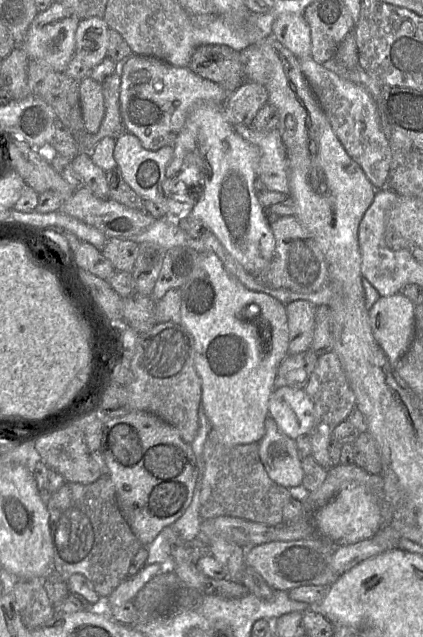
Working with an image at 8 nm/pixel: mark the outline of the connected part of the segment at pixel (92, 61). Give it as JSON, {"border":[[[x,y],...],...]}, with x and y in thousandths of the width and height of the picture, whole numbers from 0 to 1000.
{"border":[[[243,28],[189,31],[177,52],[177,88],[217,108],[253,89],[255,74],[258,42]]]}

